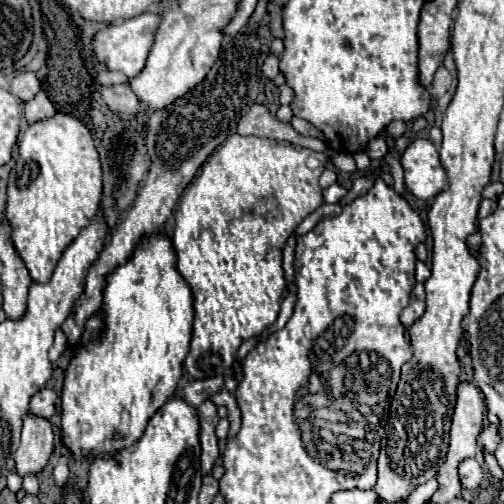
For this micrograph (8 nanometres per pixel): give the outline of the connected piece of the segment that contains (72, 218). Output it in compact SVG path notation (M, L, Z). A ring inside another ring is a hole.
M64 113L32 123L18 147L20 157L10 171L6 197L10 239L32 281L48 283L64 249L98 213L102 195L100 159L90 129Z

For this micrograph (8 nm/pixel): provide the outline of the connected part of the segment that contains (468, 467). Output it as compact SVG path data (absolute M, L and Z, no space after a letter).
M466 459L460 465L460 479L466 489L478 489L484 481L484 469L476 459Z

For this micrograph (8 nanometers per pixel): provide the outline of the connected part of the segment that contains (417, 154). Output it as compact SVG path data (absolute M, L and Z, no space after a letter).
M416 139L402 153L406 189L422 201L434 199L448 187L446 171L432 141Z

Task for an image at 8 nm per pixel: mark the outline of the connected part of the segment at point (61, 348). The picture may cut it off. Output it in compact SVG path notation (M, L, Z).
M59 328L54 335L54 343L49 351L50 361L53 363L61 356L61 354L67 349L68 341L65 333Z

